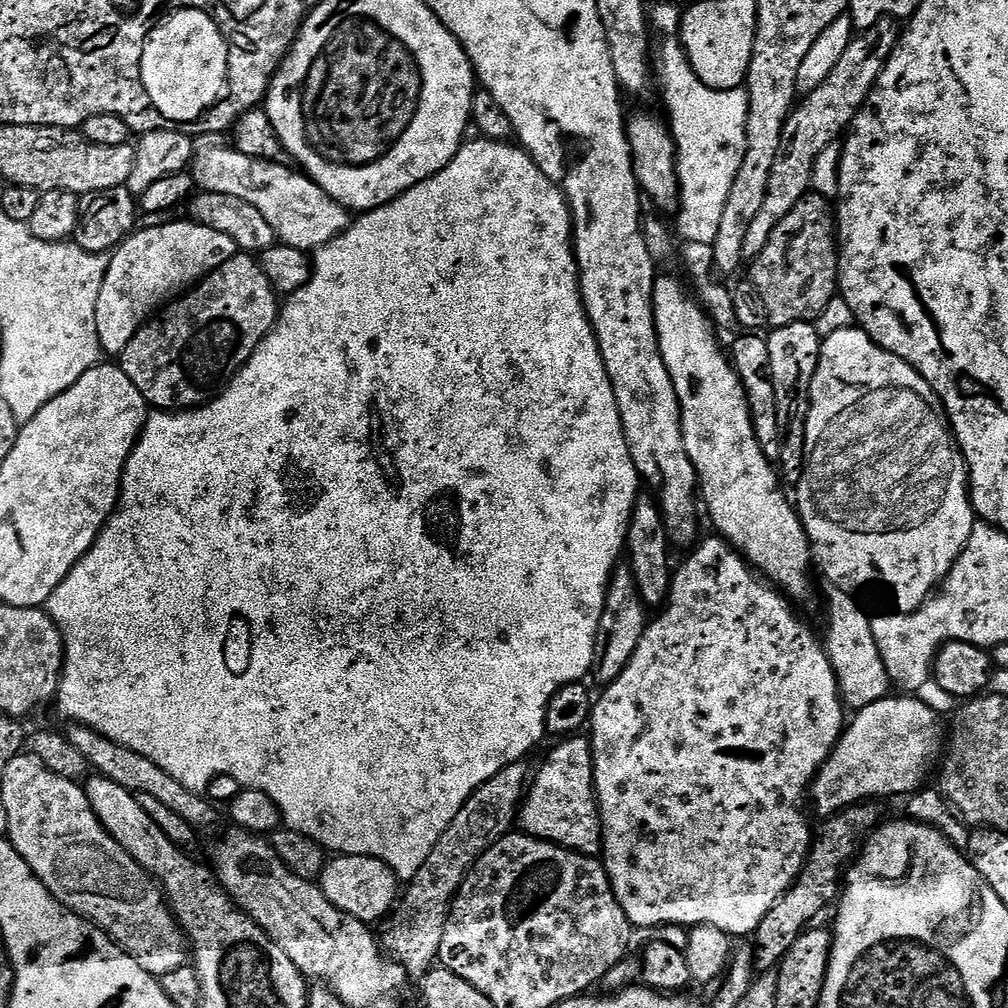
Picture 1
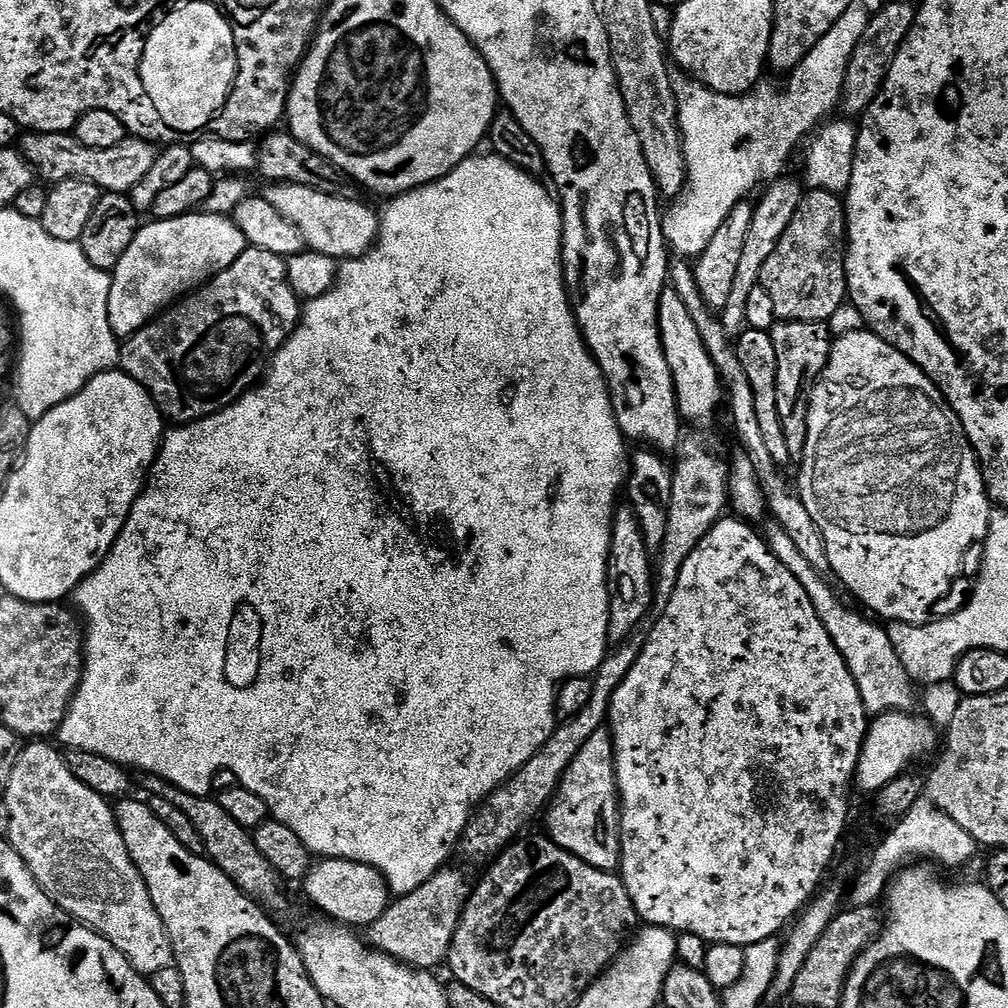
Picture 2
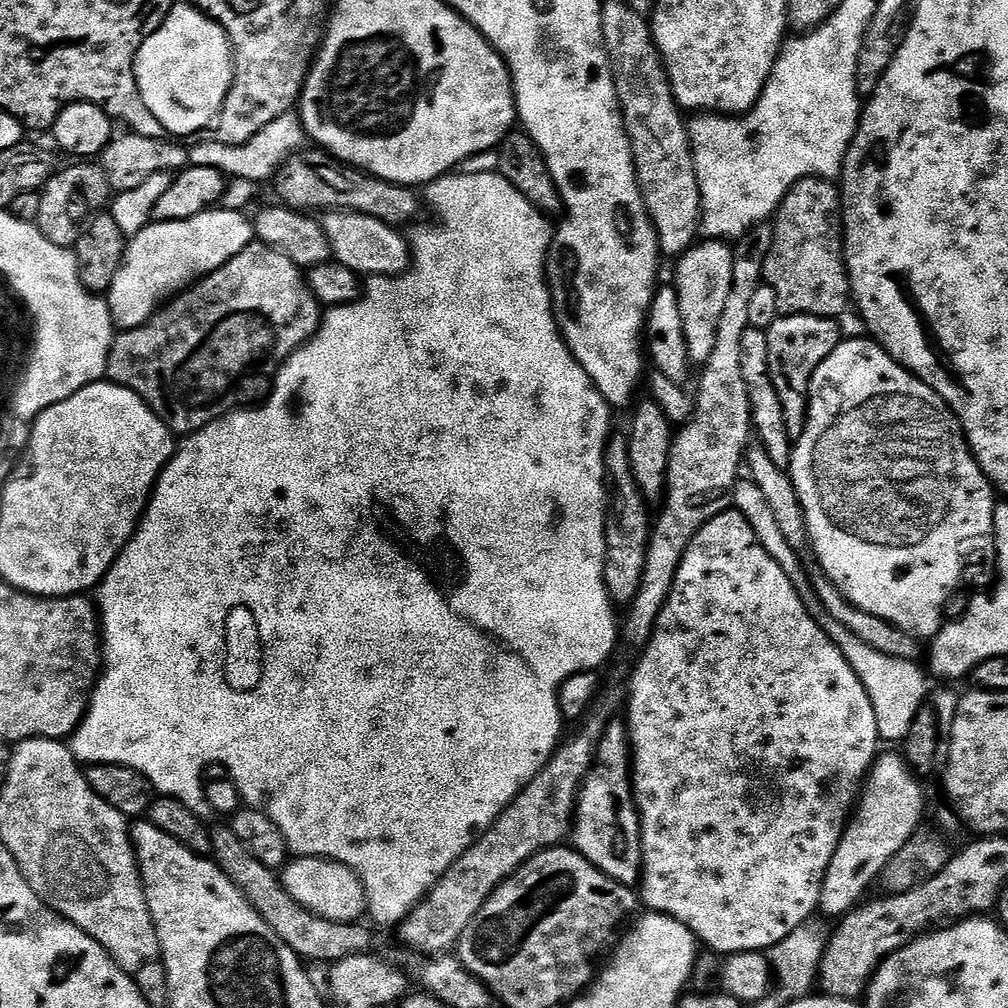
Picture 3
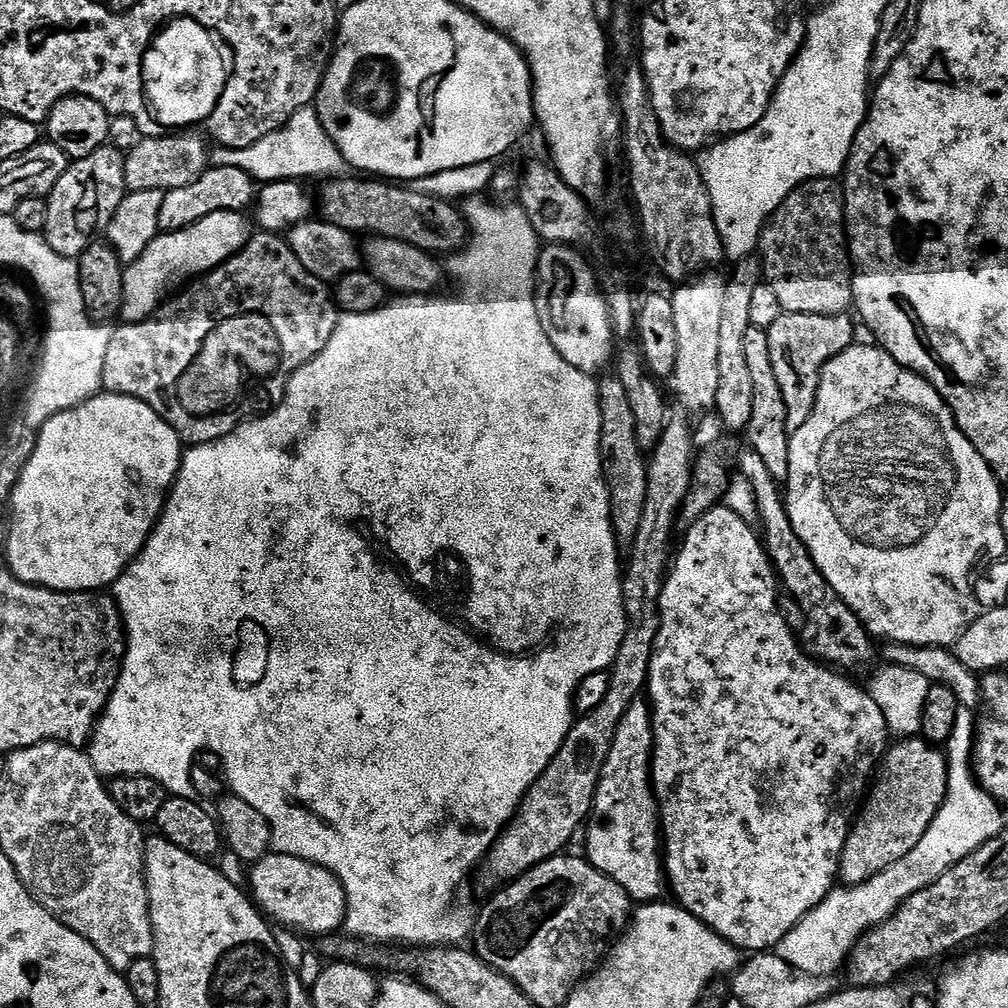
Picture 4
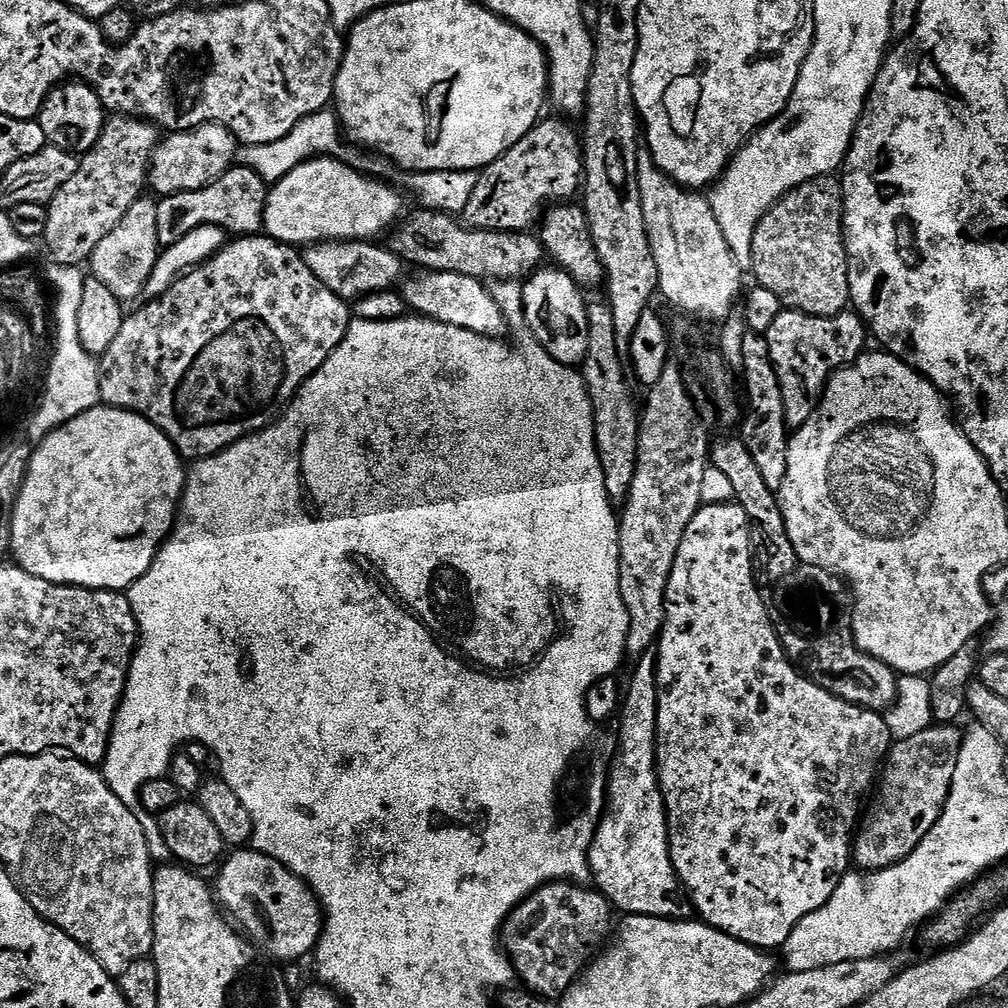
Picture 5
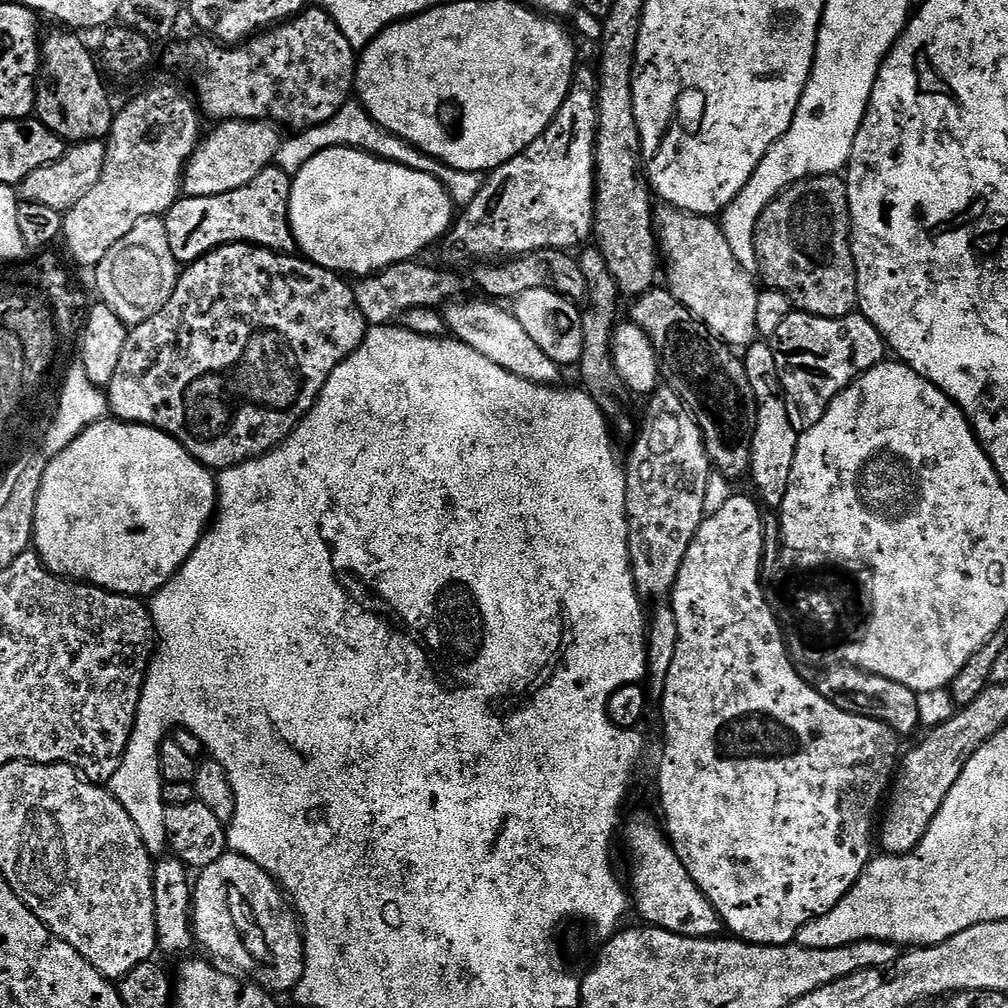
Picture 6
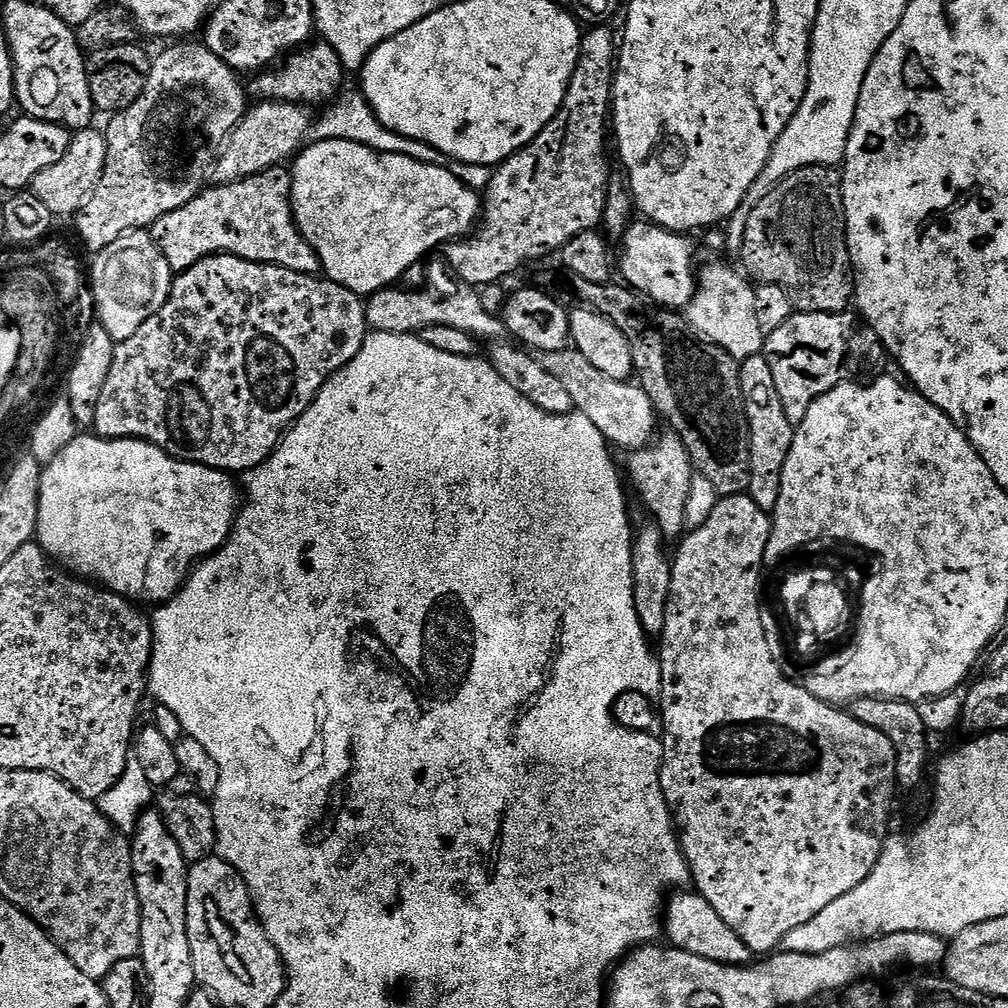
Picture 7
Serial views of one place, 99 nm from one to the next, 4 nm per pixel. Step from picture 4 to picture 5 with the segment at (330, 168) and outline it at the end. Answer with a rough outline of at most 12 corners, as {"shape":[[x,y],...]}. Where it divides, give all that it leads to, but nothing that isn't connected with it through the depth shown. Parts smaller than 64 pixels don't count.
{"shape":[[324,109],[278,142],[243,147],[241,165],[268,184],[315,158],[343,157],[374,176],[380,166],[345,141]]}

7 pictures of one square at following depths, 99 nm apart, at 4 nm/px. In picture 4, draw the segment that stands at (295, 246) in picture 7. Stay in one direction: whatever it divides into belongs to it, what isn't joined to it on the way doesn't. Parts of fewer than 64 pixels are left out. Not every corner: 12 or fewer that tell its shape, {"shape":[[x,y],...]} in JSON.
{"shape":[[210,166],[190,186],[164,193],[160,232],[215,212],[253,207],[246,170]]}

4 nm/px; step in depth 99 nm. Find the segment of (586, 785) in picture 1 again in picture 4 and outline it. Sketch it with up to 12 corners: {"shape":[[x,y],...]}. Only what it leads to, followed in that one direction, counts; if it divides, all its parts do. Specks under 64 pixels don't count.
{"shape":[[630,702],[586,859],[636,902],[666,892],[652,709]]}

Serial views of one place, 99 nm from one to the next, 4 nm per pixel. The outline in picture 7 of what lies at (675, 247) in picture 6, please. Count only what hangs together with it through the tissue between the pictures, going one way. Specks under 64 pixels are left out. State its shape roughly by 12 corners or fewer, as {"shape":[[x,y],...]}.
{"shape":[[703,265],[686,309],[701,340],[743,362],[763,353],[756,288]]}

